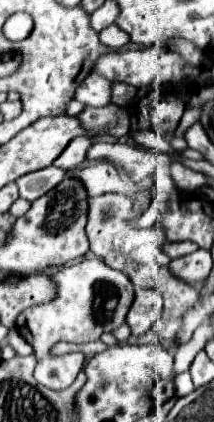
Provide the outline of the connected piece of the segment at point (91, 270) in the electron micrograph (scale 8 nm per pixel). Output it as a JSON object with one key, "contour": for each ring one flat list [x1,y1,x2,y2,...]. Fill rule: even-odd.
{"contour":[[84,259,80,263,52,271,50,279,56,285,54,299,24,309,18,315,16,329,32,345,34,357,38,359,40,373,44,373,44,375,38,375,38,369,36,369,34,373,36,381,52,389,66,389,74,381,78,371,74,369,72,373,66,373,66,371,60,373,58,369,66,369,66,365,58,367,58,359,50,353,52,347,60,341,68,341,68,343,96,341,104,331,114,331,118,325,126,321,126,313,134,299,134,289,128,275,108,267,100,259]]}

